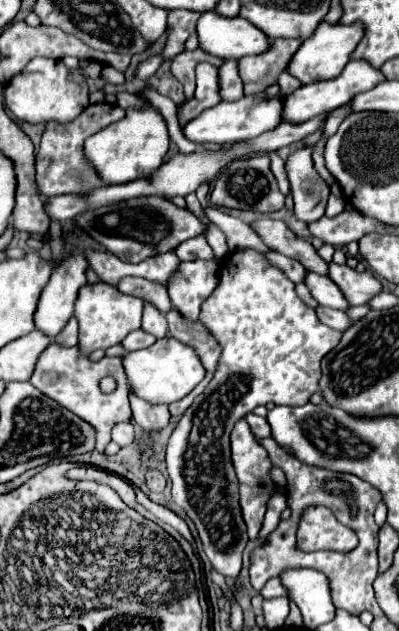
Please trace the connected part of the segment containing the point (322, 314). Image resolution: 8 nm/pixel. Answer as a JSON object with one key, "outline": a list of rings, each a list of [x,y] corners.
{"outline":[[[319,306],[315,312],[317,312],[317,318],[323,324],[327,324],[327,326],[339,330],[339,332],[345,332],[345,328],[349,328],[349,324],[353,324],[353,320],[345,312],[341,312],[341,310],[333,310],[333,308]]]}

